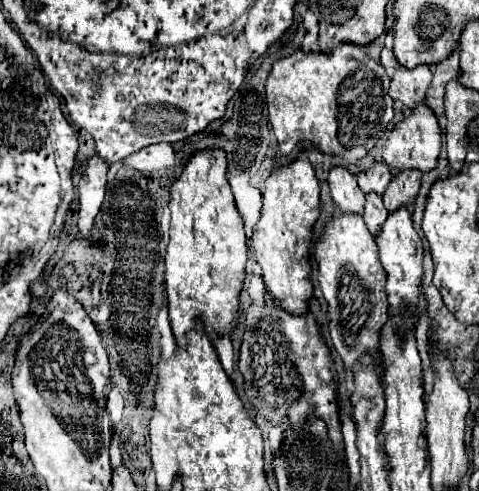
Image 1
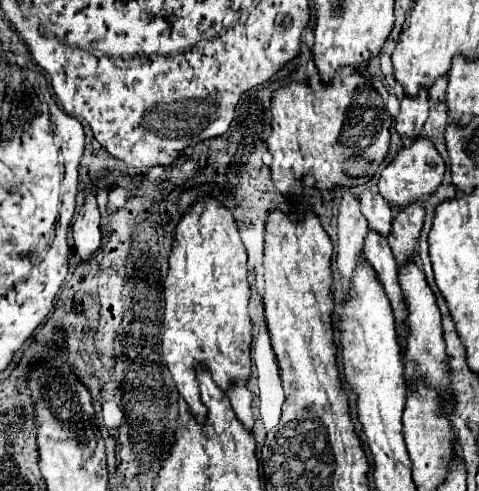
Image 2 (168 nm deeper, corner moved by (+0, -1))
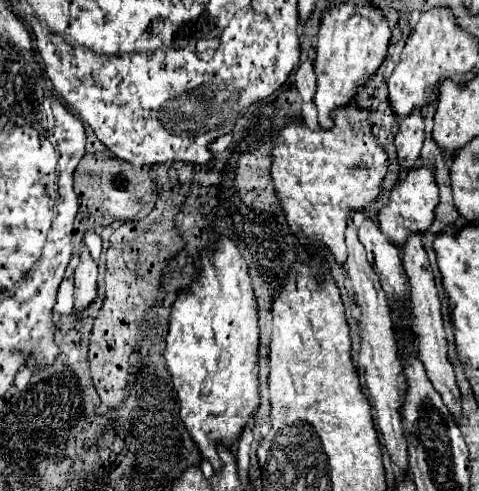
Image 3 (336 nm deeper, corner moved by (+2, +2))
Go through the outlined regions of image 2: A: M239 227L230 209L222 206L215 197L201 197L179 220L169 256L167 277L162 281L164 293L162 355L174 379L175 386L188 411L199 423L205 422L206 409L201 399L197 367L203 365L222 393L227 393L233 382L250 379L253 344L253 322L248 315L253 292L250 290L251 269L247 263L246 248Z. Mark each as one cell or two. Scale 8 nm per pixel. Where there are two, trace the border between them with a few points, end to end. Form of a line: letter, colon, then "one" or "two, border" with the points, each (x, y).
A: one

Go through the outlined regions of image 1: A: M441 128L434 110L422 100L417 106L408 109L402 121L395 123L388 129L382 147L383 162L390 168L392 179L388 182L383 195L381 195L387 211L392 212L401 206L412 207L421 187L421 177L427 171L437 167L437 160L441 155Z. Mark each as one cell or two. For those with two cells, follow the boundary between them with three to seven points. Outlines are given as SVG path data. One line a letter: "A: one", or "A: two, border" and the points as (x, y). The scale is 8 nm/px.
A: two, border (423, 173), (419, 169), (402, 169), (392, 175)

